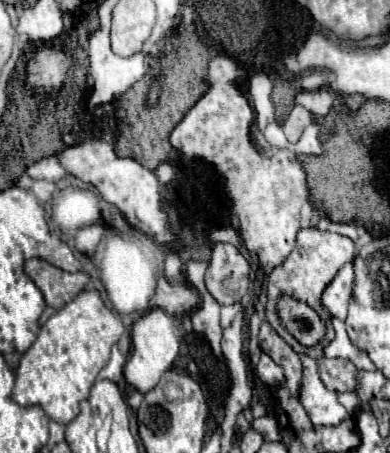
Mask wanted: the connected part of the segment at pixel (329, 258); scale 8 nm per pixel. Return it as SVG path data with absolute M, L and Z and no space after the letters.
M316 227L300 229L296 237L296 247L288 255L288 259L276 267L270 273L268 281L268 305L266 305L266 317L278 317L278 299L282 295L290 295L296 301L302 301L310 305L320 317L330 317L326 309L320 305L320 295L328 287L328 283L334 279L338 269L346 265L346 261L354 259L354 243L352 239L330 233L330 231L320 231Z

